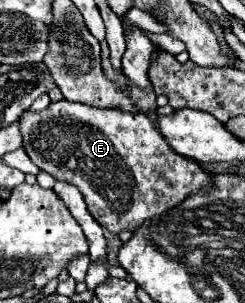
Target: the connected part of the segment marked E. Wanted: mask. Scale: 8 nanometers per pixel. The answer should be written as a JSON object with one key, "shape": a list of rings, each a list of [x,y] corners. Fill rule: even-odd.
{"shape":[[[59,100],[49,104],[41,112],[25,112],[19,120],[19,130],[23,136],[23,150],[39,170],[51,174],[59,182],[75,184],[87,204],[89,214],[105,226],[111,234],[121,234],[123,230],[135,232],[141,222],[159,216],[183,202],[191,192],[209,188],[209,174],[193,160],[177,156],[169,150],[167,142],[155,130],[153,122],[145,114],[123,114],[119,110],[95,108],[79,102]]]}

